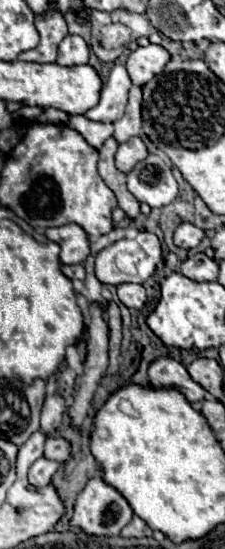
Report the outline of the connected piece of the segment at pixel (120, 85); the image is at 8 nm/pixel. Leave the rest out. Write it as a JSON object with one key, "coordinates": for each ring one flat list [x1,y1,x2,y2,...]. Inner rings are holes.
{"coordinates":[[114,65,106,87,102,89,102,97,96,107,86,111,86,117,92,121,116,121,124,115,124,107,128,101,128,89,132,87,128,71,124,65]]}

